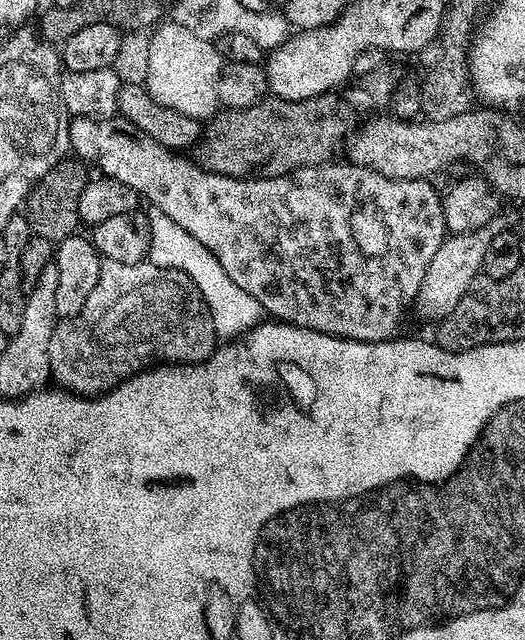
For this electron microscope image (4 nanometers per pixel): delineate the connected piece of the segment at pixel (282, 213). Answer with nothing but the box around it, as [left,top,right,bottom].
[67,116,446,342]

